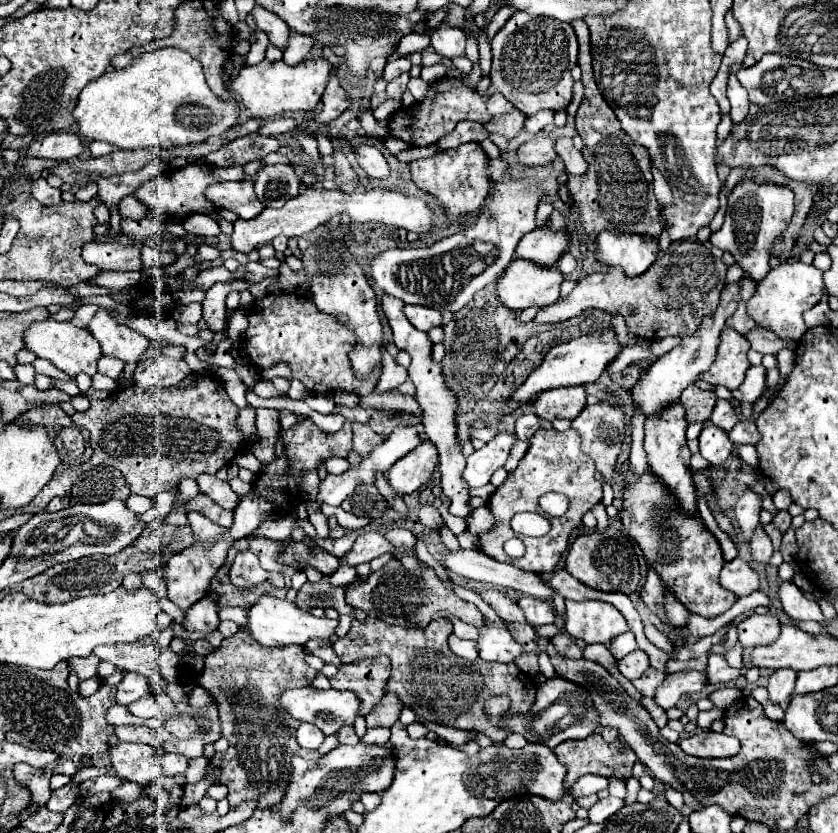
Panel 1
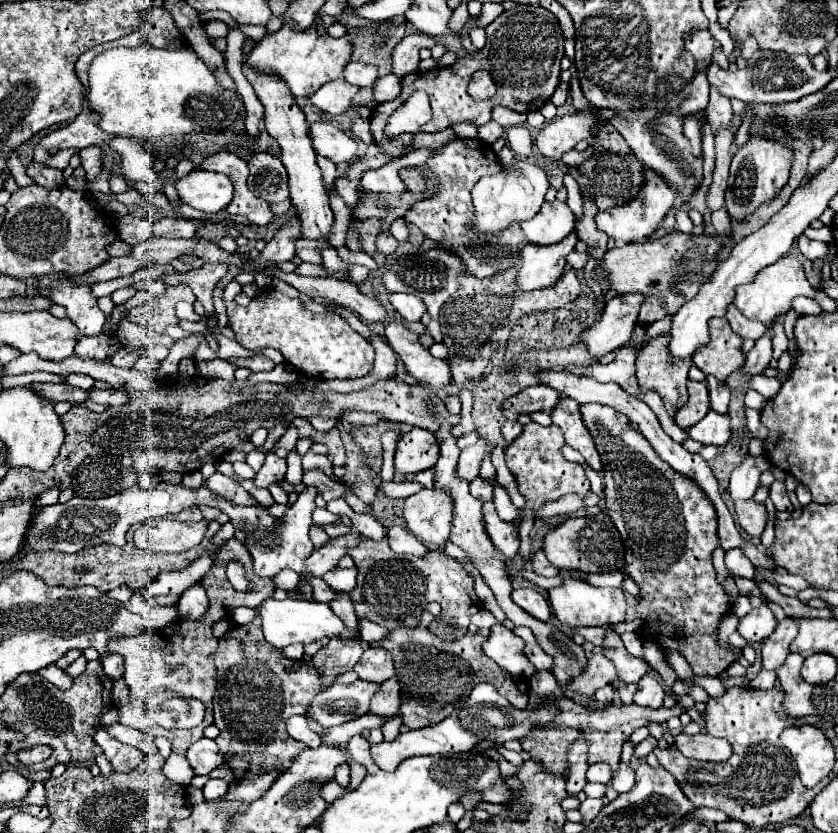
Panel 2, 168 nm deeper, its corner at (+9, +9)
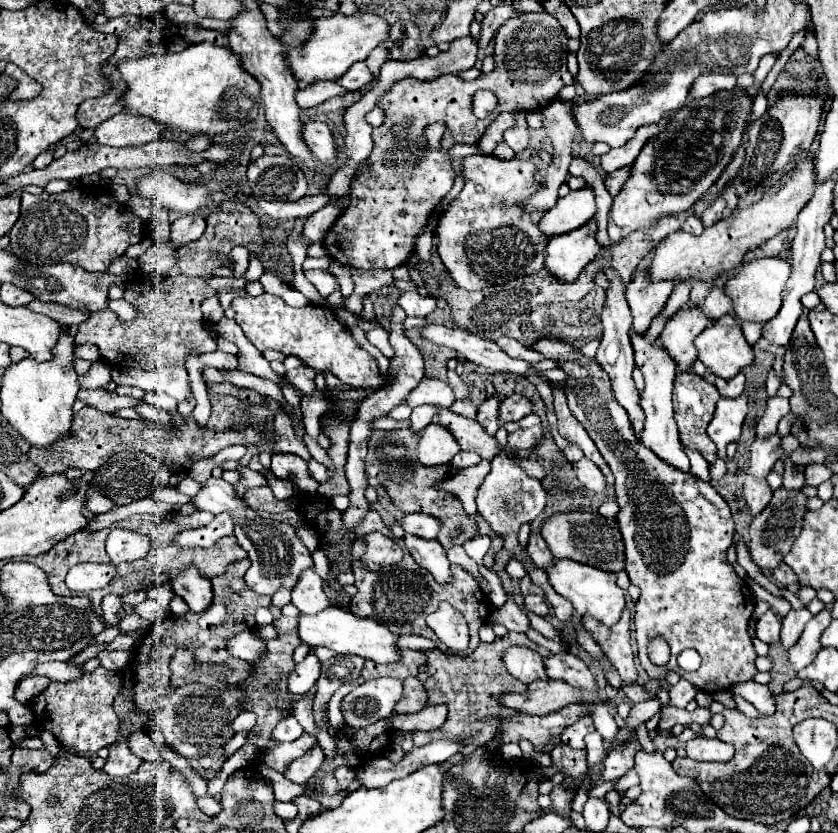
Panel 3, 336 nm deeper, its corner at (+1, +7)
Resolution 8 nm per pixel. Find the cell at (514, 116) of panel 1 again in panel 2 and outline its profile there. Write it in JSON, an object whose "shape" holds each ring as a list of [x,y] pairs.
{"shape":[[[493,120],[489,124],[485,124],[485,126],[479,128],[479,140],[487,142],[487,144],[493,144],[501,136],[503,136],[503,128],[497,122],[493,122]]]}

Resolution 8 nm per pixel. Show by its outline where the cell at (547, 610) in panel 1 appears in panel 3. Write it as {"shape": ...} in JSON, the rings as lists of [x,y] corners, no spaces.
{"shape":[[[529,594],[529,596],[525,596],[523,606],[525,606],[529,612],[535,612],[535,614],[539,614],[539,616],[547,616],[547,614],[549,614],[549,604],[547,604],[545,598],[539,596],[539,594]]]}

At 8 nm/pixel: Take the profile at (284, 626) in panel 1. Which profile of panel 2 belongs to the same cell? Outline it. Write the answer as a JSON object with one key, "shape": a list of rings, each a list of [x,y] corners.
{"shape":[[[265,600],[259,608],[259,616],[263,618],[263,632],[267,642],[271,642],[275,648],[285,648],[289,644],[311,644],[323,638],[343,638],[343,640],[353,640],[359,638],[359,630],[347,628],[329,608],[329,604],[319,604],[319,602],[303,602],[303,600]]]}

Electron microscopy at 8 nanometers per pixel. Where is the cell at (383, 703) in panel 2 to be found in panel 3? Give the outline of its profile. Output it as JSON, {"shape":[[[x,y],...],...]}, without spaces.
{"shape":[[[407,678],[403,680],[403,696],[399,704],[395,704],[397,714],[413,714],[425,708],[427,704],[427,694],[423,684],[417,678]]]}

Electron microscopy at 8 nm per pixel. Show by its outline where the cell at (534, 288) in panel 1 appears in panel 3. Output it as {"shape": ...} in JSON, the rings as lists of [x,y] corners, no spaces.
{"shape":[[[591,218],[581,228],[553,236],[545,248],[545,270],[553,274],[557,280],[575,282],[581,270],[599,254],[601,246],[595,242],[597,222]]]}

